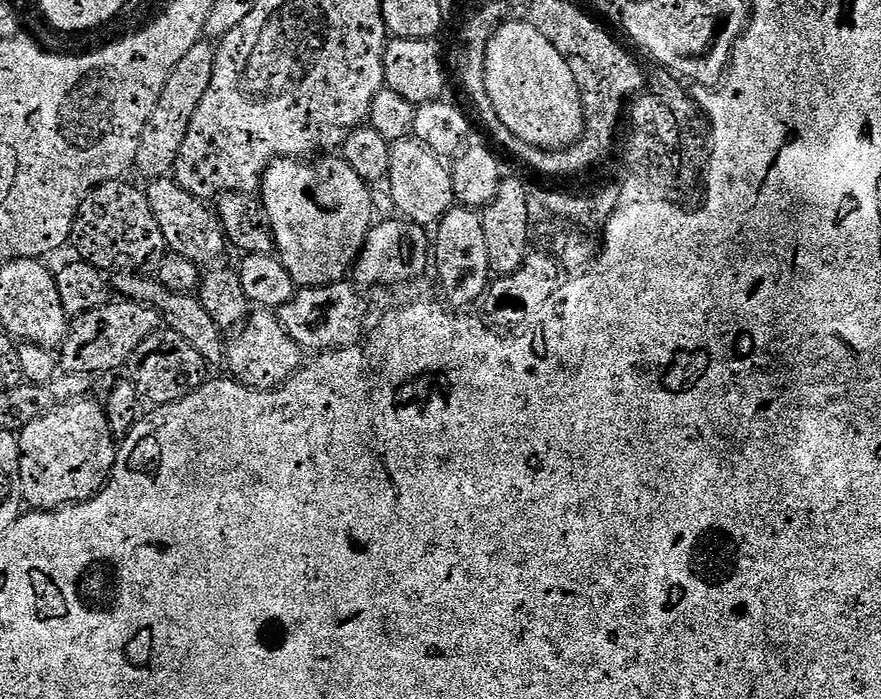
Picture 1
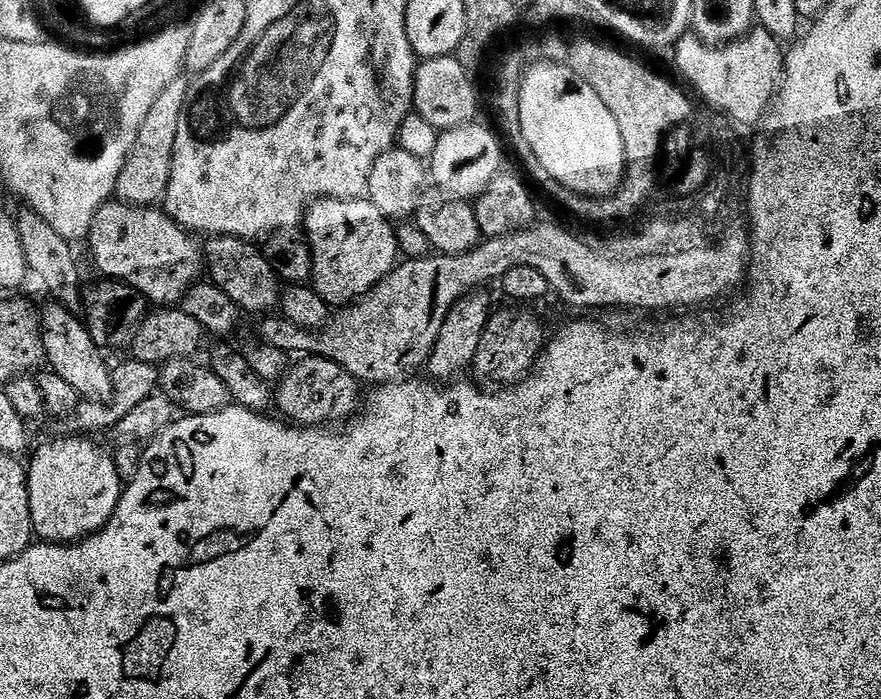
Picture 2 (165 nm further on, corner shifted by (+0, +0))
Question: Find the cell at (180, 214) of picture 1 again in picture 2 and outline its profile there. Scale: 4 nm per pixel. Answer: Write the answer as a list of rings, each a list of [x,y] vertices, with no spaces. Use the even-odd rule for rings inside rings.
[[[233,236],[212,238],[206,244],[206,272],[211,283],[222,289],[236,303],[240,310],[248,312],[268,312],[281,303],[282,284],[270,262],[264,257],[263,251],[255,243],[246,240],[236,240]]]

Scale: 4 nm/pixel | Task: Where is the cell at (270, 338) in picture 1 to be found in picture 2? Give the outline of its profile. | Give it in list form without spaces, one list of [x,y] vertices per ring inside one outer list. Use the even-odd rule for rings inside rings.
[[[313,355],[301,360],[304,360],[301,364],[293,363],[275,385],[274,404],[280,407],[279,415],[289,416],[284,418],[296,426],[328,426],[331,420],[347,421],[355,417],[362,404],[361,385],[356,377],[323,356]]]

